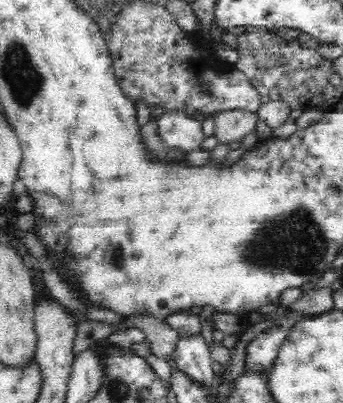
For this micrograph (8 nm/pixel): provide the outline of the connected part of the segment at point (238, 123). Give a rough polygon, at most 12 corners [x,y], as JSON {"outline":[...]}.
{"outline":[[234,109],[213,118],[218,142],[232,144],[256,130],[258,111]]}

